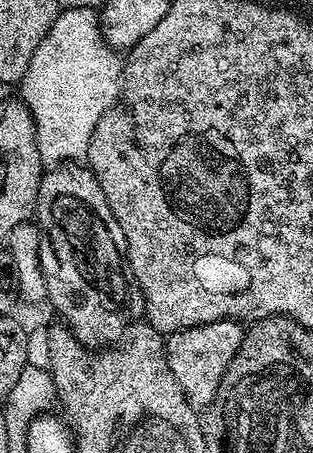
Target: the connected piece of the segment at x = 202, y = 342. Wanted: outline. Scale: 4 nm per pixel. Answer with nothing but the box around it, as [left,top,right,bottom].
[165,319,246,407]

